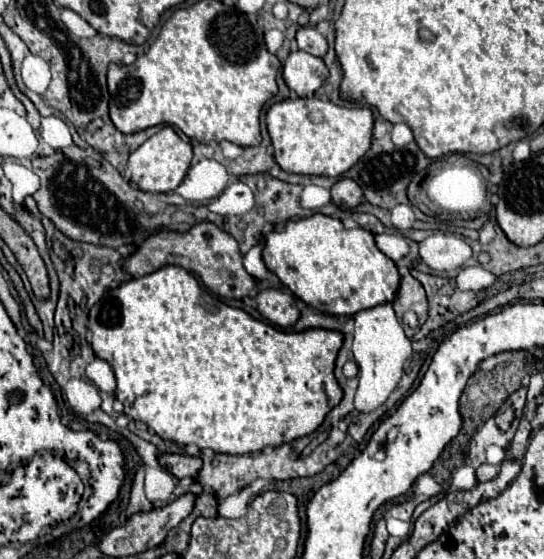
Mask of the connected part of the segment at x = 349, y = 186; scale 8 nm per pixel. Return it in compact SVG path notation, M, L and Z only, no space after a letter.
M343 178L331 188L331 202L339 208L357 208L363 202L363 190L351 178Z

